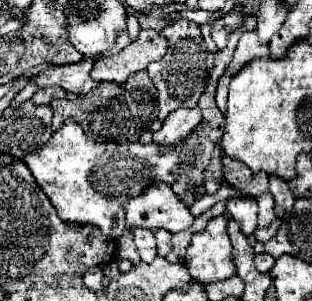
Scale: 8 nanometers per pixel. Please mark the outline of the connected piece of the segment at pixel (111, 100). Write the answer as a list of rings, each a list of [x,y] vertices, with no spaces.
[[[147,72],[131,74],[123,84],[117,82],[101,82],[87,98],[77,100],[55,100],[53,106],[53,130],[59,130],[67,118],[79,122],[87,136],[99,142],[135,142],[141,134],[153,124],[159,114],[159,102],[155,94],[155,86],[151,84]]]

